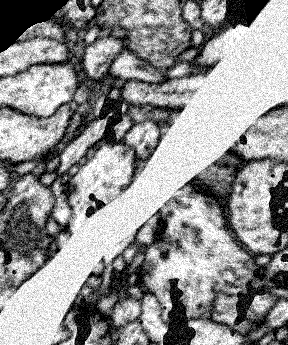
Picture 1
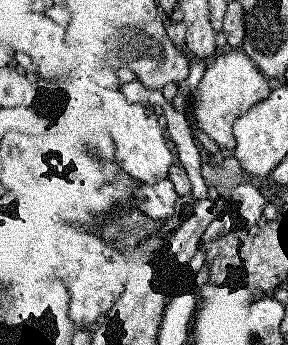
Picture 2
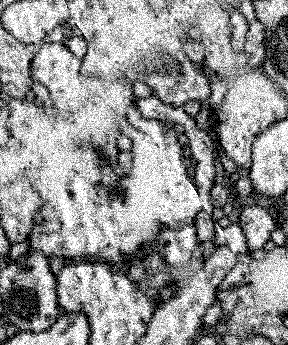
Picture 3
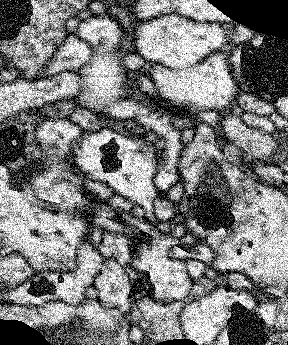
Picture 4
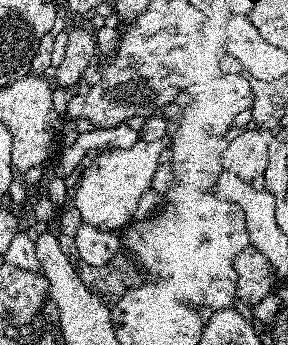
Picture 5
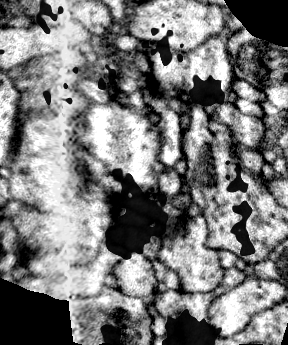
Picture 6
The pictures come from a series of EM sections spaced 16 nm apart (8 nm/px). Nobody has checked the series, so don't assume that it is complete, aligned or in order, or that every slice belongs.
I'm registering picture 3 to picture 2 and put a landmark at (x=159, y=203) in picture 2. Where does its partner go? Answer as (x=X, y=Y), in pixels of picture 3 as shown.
(x=177, y=249)

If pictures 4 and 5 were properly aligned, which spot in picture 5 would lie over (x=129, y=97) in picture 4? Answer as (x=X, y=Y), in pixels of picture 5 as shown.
(x=47, y=188)

